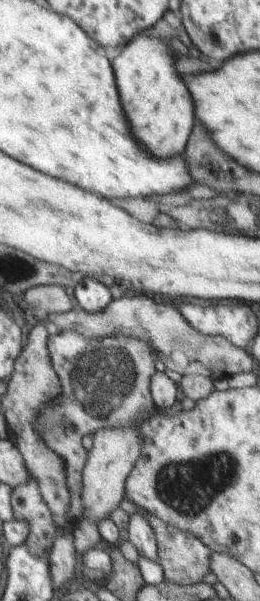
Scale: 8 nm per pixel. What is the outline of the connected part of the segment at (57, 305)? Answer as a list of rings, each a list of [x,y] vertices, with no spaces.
[[[57,284],[32,287],[26,291],[23,299],[31,307],[43,309],[48,316],[73,309],[73,299],[69,297],[65,286]]]

